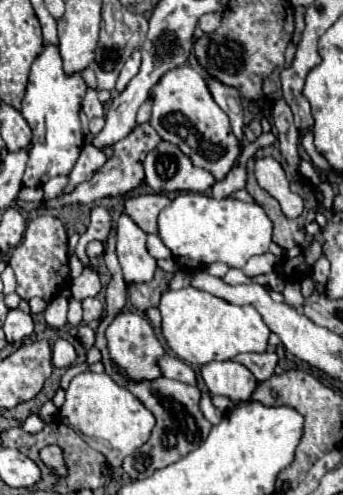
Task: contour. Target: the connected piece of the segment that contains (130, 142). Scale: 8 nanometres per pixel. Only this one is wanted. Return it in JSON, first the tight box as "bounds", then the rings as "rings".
{"bounds":[45,122,161,208],"rings":[[[149,122],[137,126],[127,138],[119,140],[113,148],[113,156],[107,160],[107,164],[95,172],[95,176],[89,182],[79,184],[71,194],[61,194],[49,202],[45,202],[45,208],[61,208],[65,204],[89,204],[107,196],[125,196],[127,192],[131,192],[133,188],[137,188],[145,174],[143,174],[143,160],[145,156],[157,148],[157,144],[161,142],[161,136],[157,136],[157,132],[153,130],[153,126]]]}

